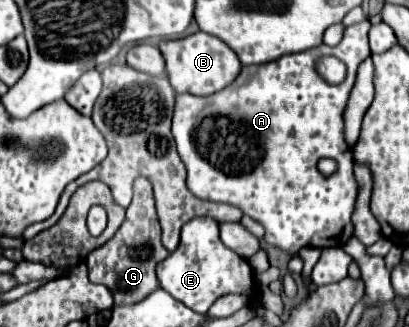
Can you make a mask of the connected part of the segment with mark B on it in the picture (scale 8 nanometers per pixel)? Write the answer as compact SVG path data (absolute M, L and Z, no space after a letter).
M197 32L193 36L179 38L179 40L165 40L159 44L159 50L165 58L167 74L175 92L187 92L195 96L215 94L225 86L229 86L243 68L237 54L227 44L223 44L219 38L205 32Z

